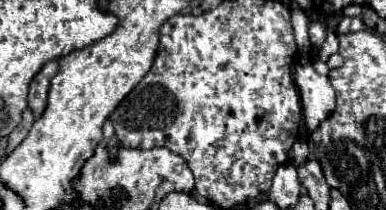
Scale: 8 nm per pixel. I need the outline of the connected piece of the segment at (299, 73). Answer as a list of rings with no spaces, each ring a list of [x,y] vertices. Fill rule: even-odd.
[[[301,61],[295,67],[295,85],[299,89],[305,123],[309,131],[315,131],[315,127],[335,111],[335,91],[329,77],[319,75],[309,61]]]

